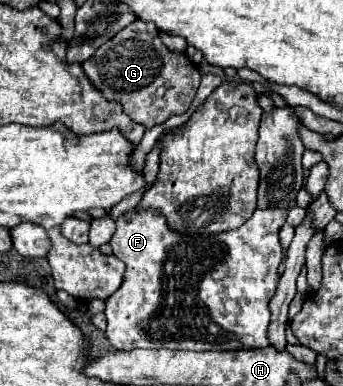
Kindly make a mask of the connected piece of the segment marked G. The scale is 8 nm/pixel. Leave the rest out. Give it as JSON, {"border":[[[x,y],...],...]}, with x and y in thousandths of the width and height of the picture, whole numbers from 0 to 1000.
{"border":[[[391,52],[332,98],[297,114],[245,166],[251,197],[315,254],[362,275],[362,290],[431,337],[507,295],[536,295],[583,223],[577,171],[542,140],[513,140],[461,98],[455,67]]]}

